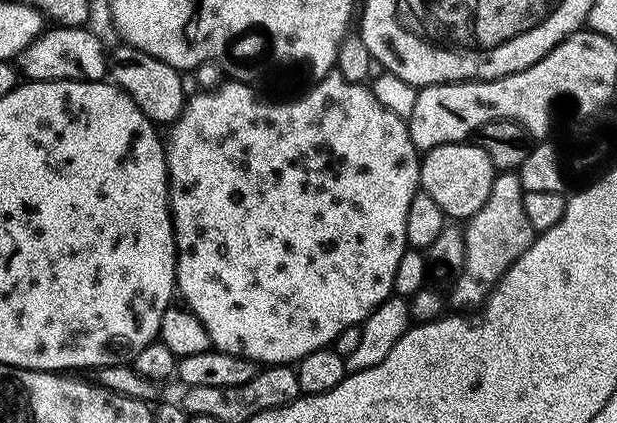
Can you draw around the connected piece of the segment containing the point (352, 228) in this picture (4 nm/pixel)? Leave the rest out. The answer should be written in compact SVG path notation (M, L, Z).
M338 76L329 87L320 87L305 99L303 91L273 93L248 92L232 79L208 93L188 96L183 113L170 126L165 137L167 182L171 188L171 222L175 228L175 283L182 304L197 315L209 333L214 348L229 355L244 357L260 366L294 366L309 351L328 348L350 325L362 326L363 320L388 297L395 287L397 265L409 249L405 235L405 219L409 203L420 192L420 150L411 141L404 118L385 111L366 84L349 83Z

